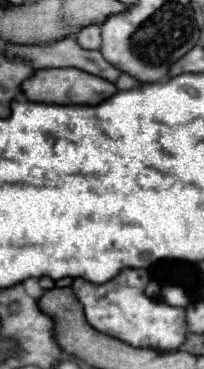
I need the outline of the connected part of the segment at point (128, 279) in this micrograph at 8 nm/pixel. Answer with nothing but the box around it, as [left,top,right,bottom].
[72,269,188,351]

